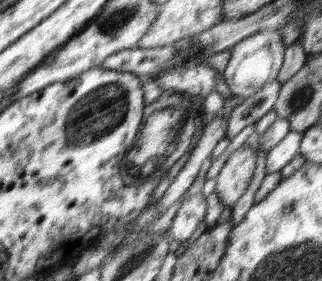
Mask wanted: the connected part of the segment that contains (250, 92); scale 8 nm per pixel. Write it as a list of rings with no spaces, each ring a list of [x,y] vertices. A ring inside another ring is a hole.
[[[276,30],[256,33],[241,41],[236,47],[232,47],[230,59],[222,74],[231,93],[246,100],[264,88],[264,85],[276,80],[283,64],[285,48]]]

